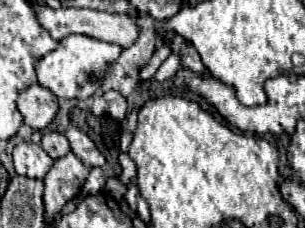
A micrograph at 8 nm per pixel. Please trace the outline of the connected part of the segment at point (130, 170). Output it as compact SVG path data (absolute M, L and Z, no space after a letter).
M120 152L118 161L122 167L122 174L118 179L120 179L122 184L128 186L132 183L136 183L136 165L129 155L127 153Z

